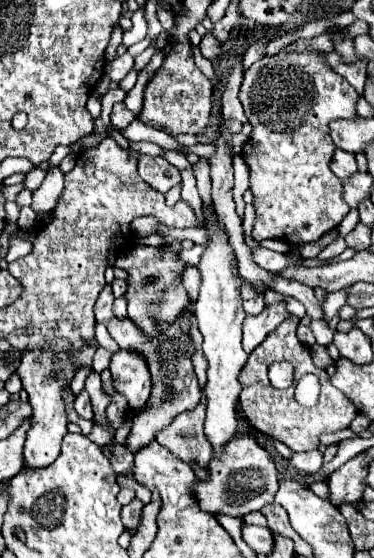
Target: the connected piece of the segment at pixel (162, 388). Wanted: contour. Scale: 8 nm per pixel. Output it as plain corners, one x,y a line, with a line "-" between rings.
186,266
178,278
178,282
184,286
184,290
188,292
190,298
190,306
180,312
180,316
174,322
158,322
156,328
160,330
158,336
148,336
142,328
138,328
130,318
116,318
112,312
112,302
114,302
114,294
110,284
104,286
102,294
98,296
94,314
96,314
96,322
104,324
110,332
110,336
118,342
120,348
124,350
132,350
138,352
150,370
152,376
152,392
148,402
144,404
144,408
134,416
134,420
130,420
130,434
126,438
126,448
136,454
138,448
142,450
144,446
148,446
152,440
156,440
156,434
164,428
168,428
172,424
172,420
186,410
192,410
200,404
200,386
198,386
198,376
194,372
194,364
192,364
192,354
196,352
194,342
188,334
190,330
190,314
198,296
198,288
202,284
202,276
198,266

